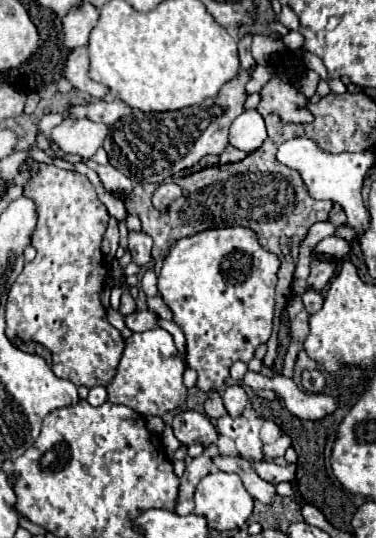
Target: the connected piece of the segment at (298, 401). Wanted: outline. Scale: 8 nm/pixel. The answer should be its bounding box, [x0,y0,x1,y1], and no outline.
[243,372,339,420]

